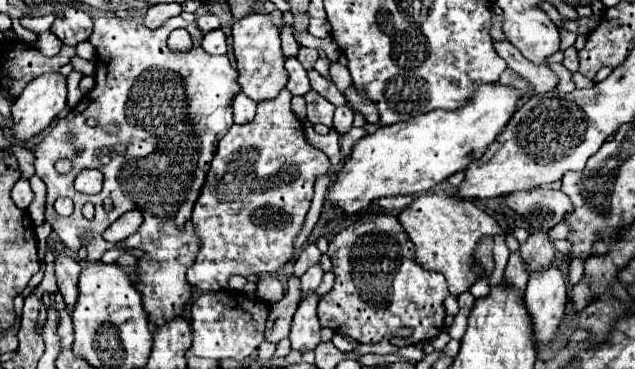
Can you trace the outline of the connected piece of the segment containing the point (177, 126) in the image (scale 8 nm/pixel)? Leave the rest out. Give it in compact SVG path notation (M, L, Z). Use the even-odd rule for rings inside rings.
M101 17L95 19L95 29L93 35L89 39L93 43L93 47L97 49L97 57L95 57L95 87L93 91L89 91L77 107L73 107L69 111L67 117L59 119L57 125L51 129L51 133L35 147L35 169L37 175L45 181L47 185L47 213L45 213L45 221L51 223L53 231L59 235L61 243L71 249L73 253L77 253L83 245L83 237L89 233L89 241L87 241L87 259L89 261L97 261L101 257L101 251L105 251L107 241L103 241L101 235L113 221L117 221L123 213L127 211L141 211L143 215L143 223L141 227L129 235L121 245L127 247L135 247L139 251L143 251L145 255L139 257L137 261L137 281L135 281L135 289L139 289L141 297L143 297L143 309L149 317L149 323L155 327L165 325L167 321L171 321L173 317L183 315L185 305L191 299L191 285L185 279L187 269L195 263L195 257L201 249L201 239L195 233L195 225L191 223L191 213L193 213L193 205L201 193L201 187L205 183L205 175L209 171L213 153L217 149L217 141L231 129L233 125L233 99L235 95L241 91L237 85L237 71L231 67L227 55L215 57L203 51L201 47L201 31L197 29L197 23L187 23L183 21L183 17L173 17L171 21L167 21L167 25L163 25L163 29L151 31L147 27L143 27L139 21L133 19L119 19L119 17ZM183 27L183 29L191 29L191 37L193 37L193 49L189 53L171 53L167 49L167 37L173 29ZM95 117L99 121L99 127L89 127L87 119ZM109 125L117 125L119 129L115 129L113 133L109 133ZM121 143L125 147L123 153L115 155L115 145ZM77 147L85 147L85 151L81 155L75 153ZM57 159L69 159L73 163L73 169L65 175L55 171L55 161ZM81 169L99 169L105 179L103 179L103 189L97 195L81 195L75 191L73 181L77 177L77 173ZM57 197L71 197L75 201L75 211L69 217L61 217L55 213L53 203ZM109 199L111 209L105 209L105 201ZM85 201L91 201L95 205L95 219L93 221L85 221L81 207L85 205Z

